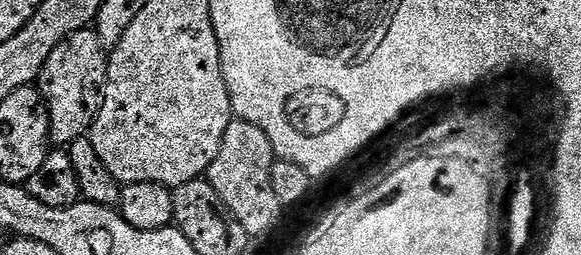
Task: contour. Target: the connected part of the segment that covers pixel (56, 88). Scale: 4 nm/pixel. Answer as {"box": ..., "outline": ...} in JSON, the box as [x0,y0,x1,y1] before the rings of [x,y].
{"box":[39,30,108,146],"outline":[[[93,30],[71,34],[51,50],[51,58],[47,58],[39,77],[39,87],[49,108],[49,135],[54,145],[70,146],[92,129],[108,74],[107,51]]]}

